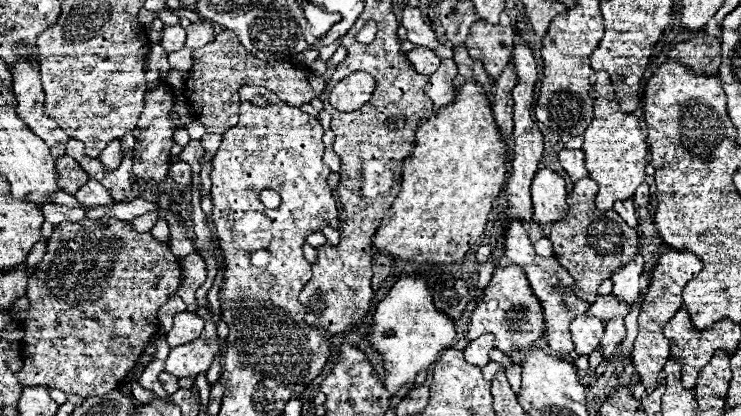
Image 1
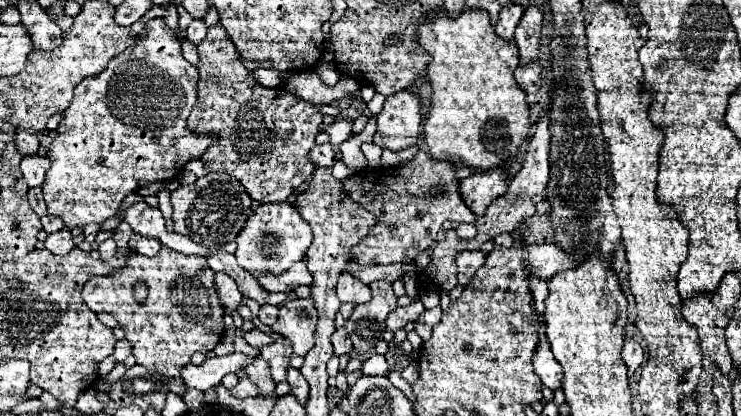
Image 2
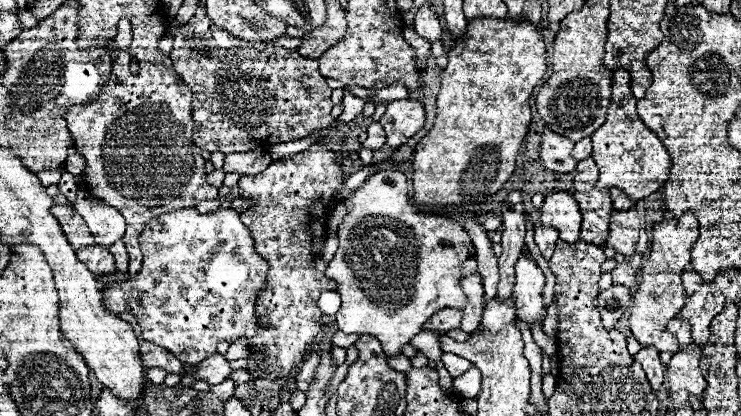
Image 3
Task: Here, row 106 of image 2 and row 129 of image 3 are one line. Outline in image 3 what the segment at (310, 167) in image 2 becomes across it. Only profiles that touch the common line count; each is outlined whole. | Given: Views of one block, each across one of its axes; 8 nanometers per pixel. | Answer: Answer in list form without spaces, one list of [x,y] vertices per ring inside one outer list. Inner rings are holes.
[[[198,6],[190,22],[176,32],[174,50],[170,52],[174,70],[196,94],[192,100],[196,146],[224,154],[250,152],[258,146],[270,148],[306,138],[334,122],[330,116],[332,88],[318,74],[318,62],[300,56],[296,48],[284,48],[298,46],[298,42],[300,38],[290,36],[274,44],[240,40],[228,32],[220,32],[206,16],[206,8]],[[204,62],[224,62],[220,64],[224,66],[220,68],[222,74],[214,74],[218,68],[210,68]]]

